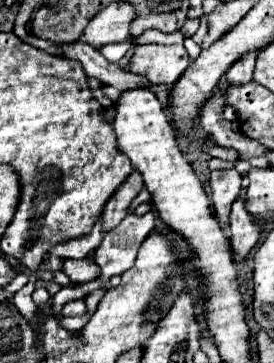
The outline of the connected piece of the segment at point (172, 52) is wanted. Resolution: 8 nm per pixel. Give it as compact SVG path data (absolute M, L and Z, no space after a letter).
M143 44L137 46L131 58L131 72L149 78L153 84L173 84L189 62L191 60L183 46Z

